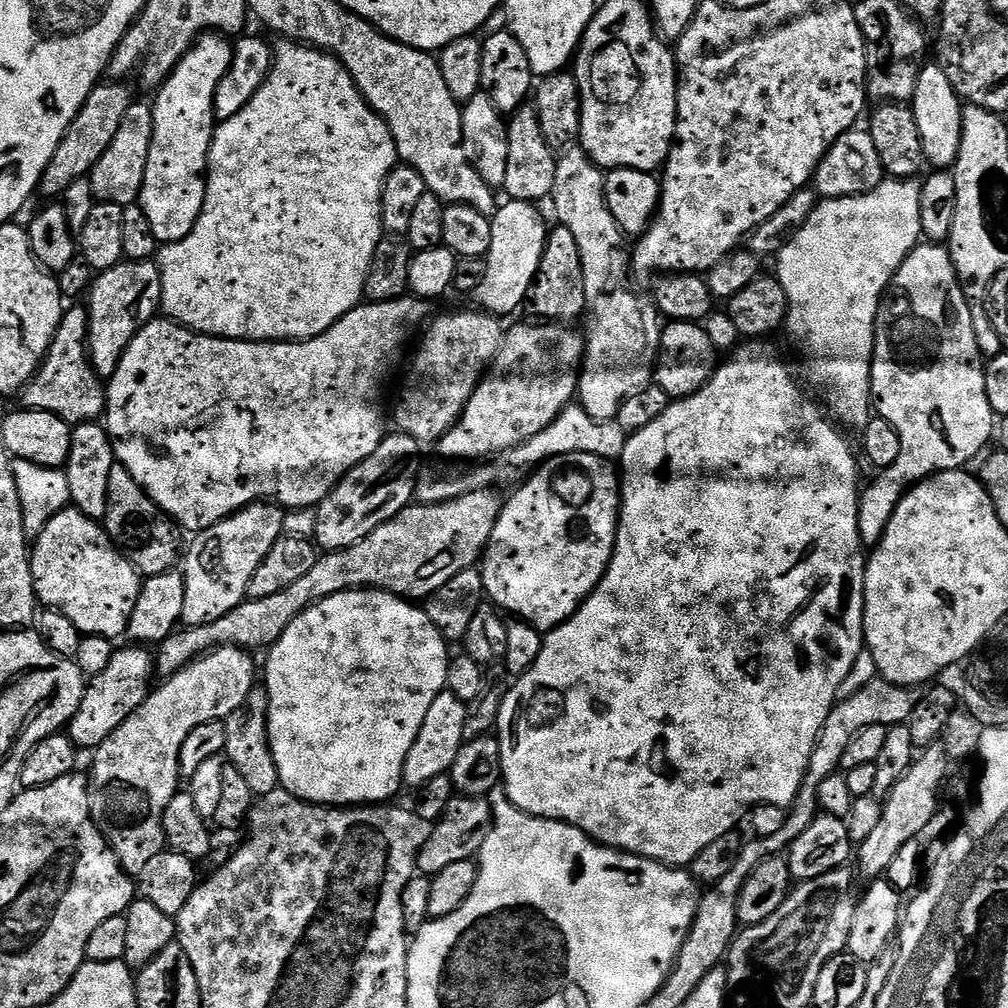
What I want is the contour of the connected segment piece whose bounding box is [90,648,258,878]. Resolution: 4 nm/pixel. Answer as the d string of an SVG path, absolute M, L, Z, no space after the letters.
M214 648L211 652L205 652L178 674L167 677L160 689L157 687L149 691L144 704L138 706L138 710L134 710L134 714L130 714L130 718L126 718L126 722L122 722L122 726L118 726L118 730L114 730L114 734L110 734L100 748L95 749L96 761L90 771L92 819L129 876L139 877L150 858L165 851L164 815L166 806L170 806L170 798L174 798L181 787L180 751L182 742L186 742L186 734L190 734L194 726L227 720L234 710L238 710L238 706L242 706L242 702L246 702L246 694L257 687L258 664L256 668L255 662L248 656L251 655L243 648Z

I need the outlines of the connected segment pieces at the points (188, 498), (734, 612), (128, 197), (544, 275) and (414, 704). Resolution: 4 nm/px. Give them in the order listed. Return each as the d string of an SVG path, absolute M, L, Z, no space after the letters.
M411 294L401 296L398 300L387 300L386 302L378 302L377 304L364 302L361 303L360 307L350 310L350 314L346 314L341 320L334 322L334 326L330 326L330 330L326 330L322 334L318 334L309 340L289 340L287 342L223 340L221 336L202 336L200 333L194 332L190 328L185 328L182 324L177 324L175 320L167 318L151 320L150 323L130 342L130 346L124 351L122 358L118 362L118 370L114 370L114 374L106 384L106 427L109 436L112 438L112 453L116 455L119 464L126 466L126 470L130 470L134 482L138 482L138 486L143 492L147 494L170 519L175 520L181 529L187 530L187 528L189 528L189 533L192 534L204 532L210 526L217 524L218 521L225 520L227 516L231 516L233 512L238 512L241 508L248 507L249 504L267 501L269 498L275 501L277 505L283 506L288 510L299 510L302 508L315 509L325 500L325 498L327 498L328 495L331 494L334 485L336 485L336 483L339 482L339 480L341 480L351 468L358 466L358 462L370 458L370 454L374 454L374 450L378 450L378 446L384 441L386 435L386 429L384 429L384 416L386 420L386 408L384 412L384 383L387 382L388 375L395 370L396 363L399 362L400 355L403 354L404 347L407 346L408 339L412 336L412 331L414 331L416 327L419 329L421 325L429 319L428 308L430 308L429 301L418 300Z
M744 342L744 343L741 343L741 344L740 344L740 345L739 345L739 347L737 347L737 348L736 348L736 349L735 349L735 351L733 351L733 352L732 352L732 353L731 353L731 355L729 355L729 356L728 356L728 357L727 357L727 359L725 359L725 360L728 360L728 361L726 361L726 362L725 362L725 364L724 364L724 361L723 361L723 363L721 363L721 364L720 364L720 365L719 365L719 367L717 367L717 369L716 369L716 371L715 371L715 372L713 372L713 373L712 373L712 376L711 376L711 378L710 378L710 379L708 379L708 384L707 384L707 386L705 386L705 388L702 388L702 389L700 389L700 391L698 391L698 392L695 392L695 394L693 394L693 396L685 396L685 397L683 397L683 398L676 398L676 399L673 399L673 401L672 401L672 405L671 405L671 406L670 406L670 407L669 407L669 408L668 408L668 409L667 409L667 410L666 410L666 414L662 414L662 418L657 418L657 419L656 419L656 420L655 420L655 421L654 421L654 422L650 422L650 426L646 426L646 430L638 430L638 431L637 431L637 432L634 432L634 433L631 433L631 435L629 435L629 437L628 437L628 441L627 441L627 442L626 442L626 446L625 446L625 447L624 447L624 452L623 452L623 454L622 454L622 455L620 455L620 458L619 458L619 461L618 461L618 468L619 468L619 471L620 471L620 472L621 472L621 473L622 473L622 483L621 483L621 486L620 486L620 527L619 527L619 528L617 528L617 529L616 529L616 550L615 550L615 552L613 552L613 554L612 554L612 561L610 561L610 562L609 562L609 563L608 563L608 570L607 570L607 572L605 572L605 574L604 574L604 577L602 577L602 578L601 578L601 579L600 579L600 584L599 584L599 586L598 586L598 587L597 587L597 588L595 588L595 589L594 589L594 590L593 590L593 592L592 592L592 594L591 594L591 596L589 596L589 597L588 597L588 599L587 599L587 600L585 600L585 601L584 601L584 603L583 603L583 604L581 604L581 605L580 605L580 608L579 608L579 610L578 610L578 611L577 611L577 612L576 612L576 613L574 613L574 615L572 615L572 617L571 617L571 618L569 618L569 620L567 620L567 622L565 622L565 624L560 624L560 625L559 625L559 626L558 626L558 627L557 627L557 628L554 628L554 629L551 629L551 631L549 631L549 632L548 632L548 633L547 633L547 635L545 635L545 636L544 636L544 645L543 645L543 646L542 646L542 654L538 654L538 662L534 662L534 666L530 666L530 670L529 670L529 671L528 671L528 672L526 672L526 673L524 673L524 675L523 675L523 676L521 676L521 677L519 677L519 679L517 679L517 680L516 680L516 681L515 681L515 683L513 683L513 684L516 684L516 685L514 685L514 686L513 686L513 688L512 688L512 685L511 685L511 687L509 687L509 688L508 688L508 689L507 689L507 691L505 691L505 693L504 693L504 701L503 701L503 702L502 702L502 710L501 710L501 711L500 711L500 713L499 713L499 714L498 714L498 718L497 718L497 719L496 719L496 727L495 727L495 729L494 729L494 732L495 732L495 735L496 735L496 736L497 736L497 737L498 737L498 739L499 739L499 741L500 741L500 749L501 749L501 750L502 750L502 770L503 770L503 771L504 771L504 778L503 778L503 781L502 781L502 788L503 788L503 791L505 791L505 792L507 792L507 793L508 793L508 798L509 798L509 800L511 800L511 802L512 802L512 804L513 804L513 805L514 805L514 806L518 806L518 807L519 807L519 808L520 808L520 809L522 809L522 810L523 810L523 812L525 812L525 813L526 813L526 814L530 814L530 815L531 815L531 816L540 816L540 817L542 817L542 819L543 819L543 820L560 820L560 821L562 821L562 823L564 823L564 824L569 824L569 825L570 825L570 826L574 826L574 827L575 827L575 828L577 828L577 829L578 829L578 830L582 830L582 831L583 831L583 832L585 832L585 834L586 834L586 835L588 835L588 836L589 836L589 838L591 838L591 840L594 840L594 841L596 841L596 843L598 843L598 844L605 844L605 845L606 845L606 846L607 846L607 847L608 847L608 848L616 848L616 849L617 849L617 850L619 850L619 852L629 852L629 853L630 853L630 854L634 854L634 855L635 855L635 856L645 856L645 858L647 858L647 859L648 859L648 860L656 860L656 861L658 861L658 863L660 863L660 864L667 864L667 865L669 865L669 866L688 866L688 865L691 865L691 862L692 862L692 860L693 860L693 859L694 859L694 858L698 858L698 854L702 854L702 850L706 850L706 846L710 846L710 842L714 842L714 841L715 841L715 840L716 840L716 839L718 839L718 838L722 838L722 834L726 834L726 833L727 833L727 832L734 832L734 831L737 831L737 829L739 829L739 828L740 828L740 827L741 827L741 826L740 826L740 825L739 825L739 824L740 824L740 819L742 819L742 818L743 818L743 816L744 816L744 819L745 819L745 817L747 817L747 816L748 816L748 815L749 815L749 813L751 813L751 811L752 811L752 809L754 809L754 808L757 808L757 806L758 806L758 805L760 805L760 804L777 804L777 805L778 805L778 807L780 807L780 808L782 808L782 809L787 809L787 808L788 808L788 807L789 807L789 806L791 806L791 805L793 805L793 804L795 804L795 803L796 803L796 796L797 796L797 795L799 795L799 793L800 793L800 790L801 790L801 788L803 788L803 787L804 787L804 776L805 776L805 774L806 774L806 773L808 773L808 763L809 763L809 762L810 762L810 758L811 758L811 757L812 757L812 752L813 752L813 751L814 751L814 750L815 750L815 749L816 749L816 739L817 739L817 738L818 738L818 734L819 734L819 733L820 733L820 731L821 731L821 730L822 730L822 726L823 726L823 725L824 725L824 723L825 723L825 722L826 722L826 718L827 718L827 717L828 717L828 715L829 715L829 714L830 714L830 710L831 710L831 709L832 709L832 707L834 707L834 705L835 705L835 704L836 704L836 703L837 703L837 702L838 702L838 697L839 697L839 696L840 696L840 695L841 695L841 692L840 692L840 687L841 687L841 688L842 688L842 689L843 689L843 688L844 688L844 687L845 687L845 685L847 685L847 682L848 682L848 675L849 675L849 674L850 674L850 670L854 670L854 662L858 662L858 654L859 654L859 653L860 653L860 652L862 652L862 651L865 651L865 648L866 648L866 645L865 645L865 643L864 643L864 570L865 570L865 567L866 567L866 548L865 548L865 545L863 545L863 544L861 544L861 543L860 543L860 531L859 531L859 530L858 530L858 510L859 510L859 509L860 509L860 493L861 493L861 491L862 491L862 483L861 483L861 484L860 484L860 464L861 464L861 461L860 461L860 460L859 460L859 459L858 459L858 452L857 452L857 449L856 449L856 452L855 452L855 450L854 450L854 449L852 449L852 444L851 444L851 442L850 442L850 441L848 441L848 440L847 440L847 438L846 438L846 437L844 437L844 436L843 436L843 434L844 434L844 435L845 435L845 433L844 433L844 432L843 432L843 431L841 431L841 429L840 429L840 428L839 428L839 427L838 427L838 424L837 424L837 421L836 421L836 420L835 420L835 419L833 419L833 417L832 417L832 416L831 416L831 415L828 415L828 414L826 414L826 412L825 412L825 409L824 409L824 408L823 408L823 407L821 407L821 405L820 405L820 404L819 404L819 403L817 403L817 404L818 404L818 405L816 405L816 404L815 404L815 402L814 402L814 401L812 401L812 400L808 400L808 396L807 396L807 394L806 394L806 393L804 393L804 392L803 392L803 390L802 390L802 389L800 389L800 384L799 384L799 382L798 382L798 381L796 381L796 376L795 376L795 374L794 374L794 373L792 373L792 372L791 372L791 370L790 370L790 369L788 369L788 368L787 368L787 366L786 366L786 365L784 365L784 364L783 364L783 362L782 362L782 361L780 361L780 360L779 360L779 358L778 358L778 357L776 357L776 352L775 352L775 350L774 350L774 349L772 349L772 348L771 348L771 346L770 346L770 345L768 345L768 344L747 344L747 342Z
M134 102L130 110L126 110L122 123L118 125L118 134L114 137L114 142L110 142L106 154L102 154L102 158L98 158L98 162L92 167L90 179L97 201L105 200L125 206L139 201L142 182L146 178L146 158L150 158L150 142L153 138L152 104Z
M556 226L549 231L536 280L528 292L526 308L536 315L533 317L544 322L576 322L572 320L578 319L583 312L585 315L588 299L582 278L582 254L578 254L578 241L570 230Z
M357 590L355 592L339 592L325 600L319 600L317 604L307 608L302 614L298 614L298 618L294 618L294 622L290 622L290 626L286 626L286 630L282 634L282 638L278 638L278 642L272 645L267 653L268 665L263 665L262 680L268 690L268 737L270 738L270 746L274 754L274 762L278 766L278 774L280 775L280 783L284 789L290 794L294 794L299 800L307 800L309 804L323 804L325 806L380 806L395 794L404 784L404 767L406 766L406 754L410 754L410 746L414 746L414 738L418 738L418 730L422 730L422 722L426 722L426 713L430 710L430 705L434 703L434 698L438 698L438 694L442 694L448 687L448 661L450 659L449 645L446 643L444 636L436 627L434 622L430 622L428 615L424 613L423 607L417 606L415 603L409 602L403 596L395 596L389 592L377 592L375 590Z

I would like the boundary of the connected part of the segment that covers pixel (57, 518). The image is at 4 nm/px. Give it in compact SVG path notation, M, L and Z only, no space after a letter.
M64 508L46 522L46 530L42 530L40 537L31 545L30 559L36 599L45 609L66 614L66 618L70 618L84 636L105 636L115 641L116 636L123 637L127 633L130 614L134 614L134 606L138 602L142 577L97 521L83 516L77 508Z

